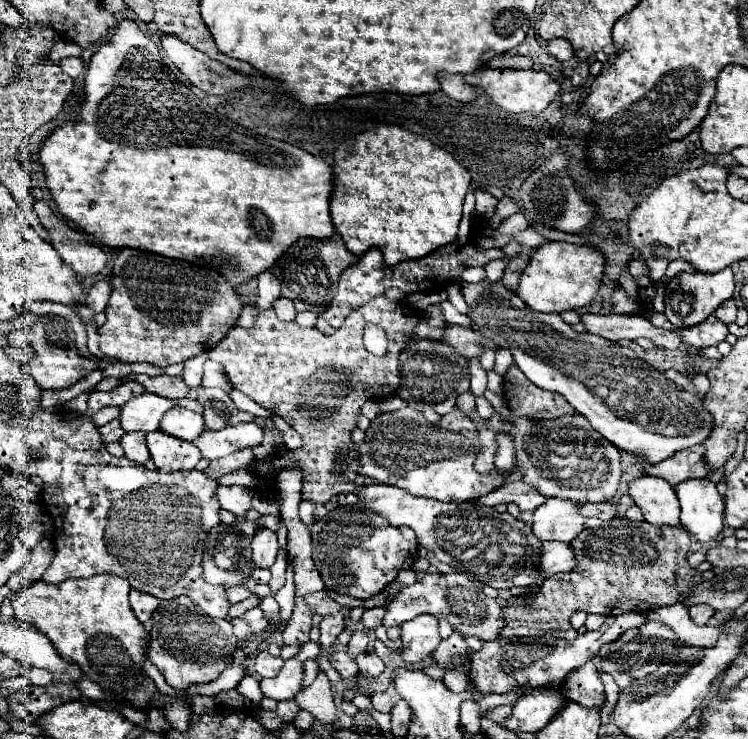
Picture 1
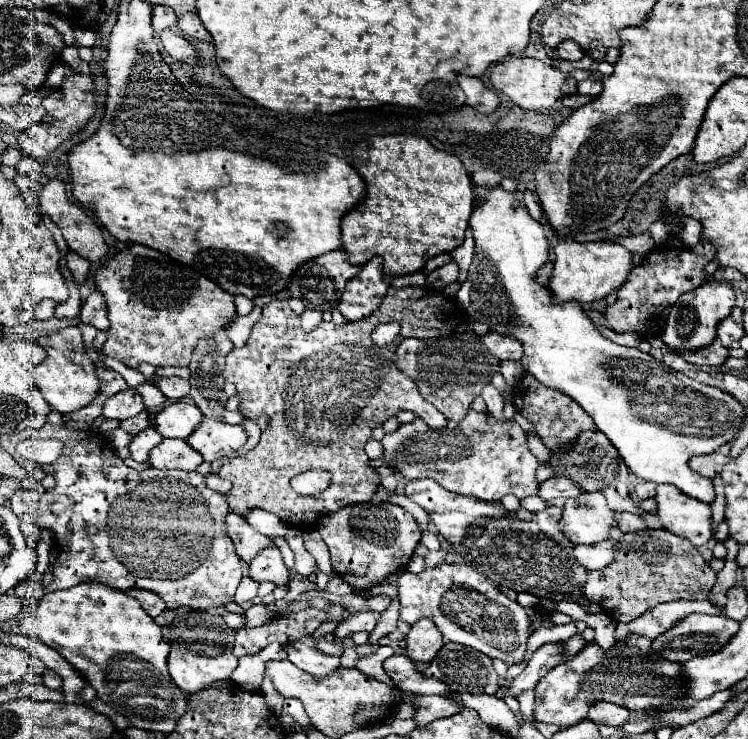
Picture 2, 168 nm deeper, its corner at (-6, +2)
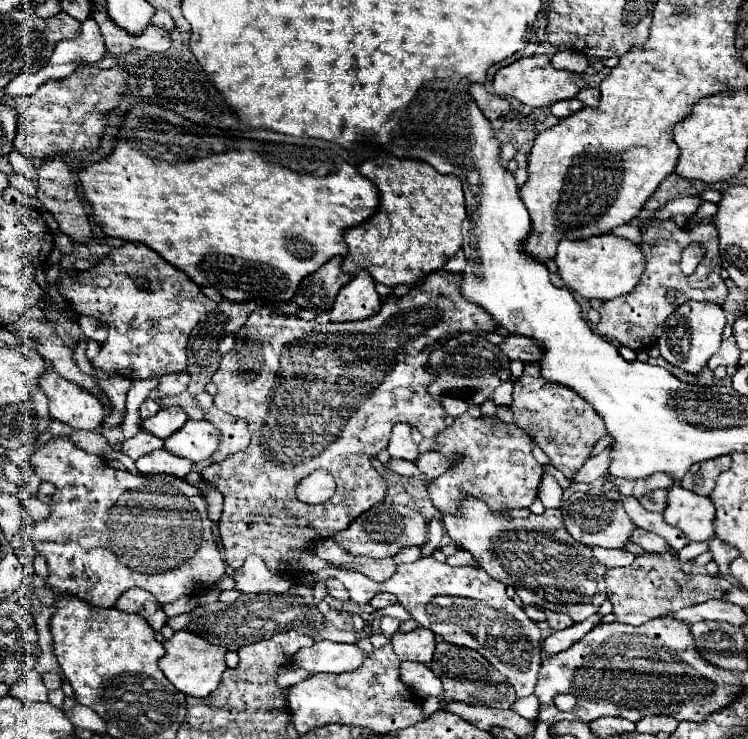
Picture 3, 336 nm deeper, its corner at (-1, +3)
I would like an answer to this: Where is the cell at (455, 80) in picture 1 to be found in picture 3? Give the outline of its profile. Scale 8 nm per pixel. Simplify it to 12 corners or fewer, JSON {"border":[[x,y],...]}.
{"border":[[472,84],[470,94],[488,120],[510,112],[508,98]]}

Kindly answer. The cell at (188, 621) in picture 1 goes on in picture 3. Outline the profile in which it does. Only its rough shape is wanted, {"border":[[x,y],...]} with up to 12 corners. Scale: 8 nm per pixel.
{"border":[[180,630],[160,670],[182,694],[220,686],[226,650]]}

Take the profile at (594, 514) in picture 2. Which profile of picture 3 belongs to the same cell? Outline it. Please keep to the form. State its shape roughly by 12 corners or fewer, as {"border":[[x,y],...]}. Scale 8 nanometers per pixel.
{"border":[[592,484],[562,502],[576,542],[622,548],[636,526],[620,492]]}

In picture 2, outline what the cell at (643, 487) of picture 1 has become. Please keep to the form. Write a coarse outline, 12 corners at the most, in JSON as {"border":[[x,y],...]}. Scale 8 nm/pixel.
{"border":[[657,485],[659,525],[693,547],[711,533],[711,507]]}

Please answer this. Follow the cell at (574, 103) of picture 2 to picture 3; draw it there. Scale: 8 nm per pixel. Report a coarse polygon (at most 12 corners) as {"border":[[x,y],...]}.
{"border":[[562,100],[550,106],[556,118],[566,118],[584,104],[580,100]]}

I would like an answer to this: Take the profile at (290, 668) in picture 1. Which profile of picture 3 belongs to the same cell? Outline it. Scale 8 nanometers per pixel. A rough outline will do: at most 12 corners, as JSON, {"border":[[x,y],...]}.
{"border":[[356,644],[302,648],[292,664],[312,674],[352,672],[366,660]]}

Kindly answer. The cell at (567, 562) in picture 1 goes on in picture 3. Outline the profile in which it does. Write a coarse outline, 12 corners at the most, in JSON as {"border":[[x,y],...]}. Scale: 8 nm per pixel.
{"border":[[592,548],[592,556],[608,568],[634,562],[634,554],[618,548]]}

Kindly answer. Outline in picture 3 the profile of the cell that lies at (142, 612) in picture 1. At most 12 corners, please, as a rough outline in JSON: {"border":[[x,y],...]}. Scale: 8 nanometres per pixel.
{"border":[[132,588],[114,608],[140,614],[154,632],[162,632],[168,618],[150,592]]}

